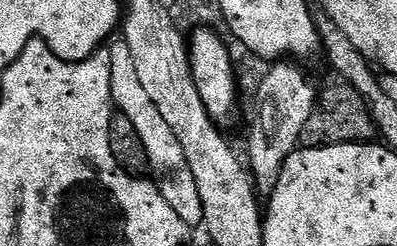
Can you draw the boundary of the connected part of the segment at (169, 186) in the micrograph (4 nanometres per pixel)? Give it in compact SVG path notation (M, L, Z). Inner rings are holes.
M124 43L108 46L111 59L111 73L107 77L107 84L111 87L112 104L131 123L135 123L135 131L139 131L139 139L143 139L145 159L150 170L157 172L155 184L167 201L168 206L183 219L183 223L190 227L200 226L203 222L203 205L199 203L199 189L195 187L195 177L183 159L183 149L179 147L179 139L171 132L171 127L159 115L155 103L151 103L147 91L139 83L139 75L135 72L135 63L131 60L131 51L127 51Z

